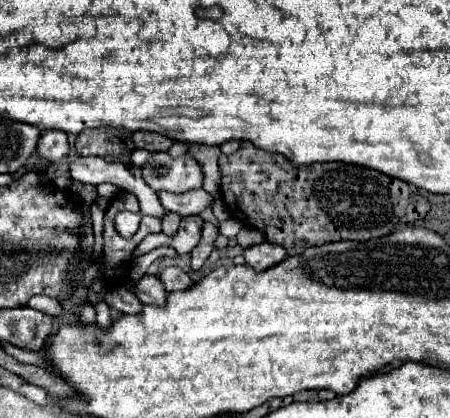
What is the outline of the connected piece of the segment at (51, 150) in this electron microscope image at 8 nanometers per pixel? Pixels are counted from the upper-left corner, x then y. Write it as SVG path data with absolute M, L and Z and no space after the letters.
M47 129L41 133L39 145L37 145L37 153L41 159L51 161L51 163L61 163L67 159L69 153L69 141L67 141L67 133L59 131L59 129Z

